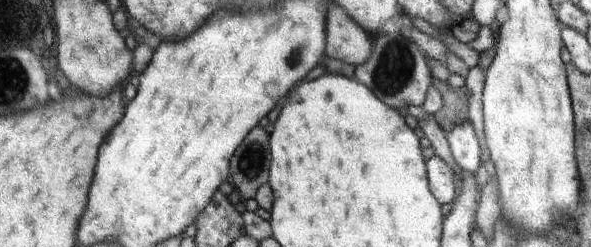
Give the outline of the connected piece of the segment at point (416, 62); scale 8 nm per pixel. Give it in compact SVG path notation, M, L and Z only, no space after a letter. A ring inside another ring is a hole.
M397 29L373 38L371 57L365 65L355 66L355 75L357 81L370 89L379 101L399 111L405 107L423 105L429 87L437 84L426 64L424 53L411 38Z

